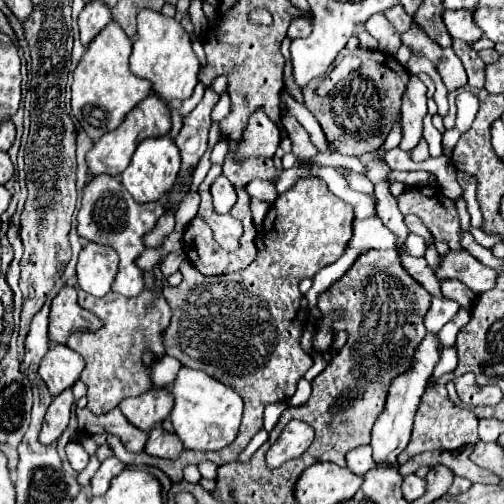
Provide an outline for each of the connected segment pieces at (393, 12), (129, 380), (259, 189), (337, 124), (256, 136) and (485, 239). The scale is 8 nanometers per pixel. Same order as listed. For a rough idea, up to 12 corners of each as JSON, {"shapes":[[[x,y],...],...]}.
{"shapes":[[[402,5],[388,9],[384,15],[398,33],[408,31],[414,21]],[[142,273],[138,297],[78,291],[104,323],[66,345],[86,361],[88,409],[152,389],[170,307]],[[255,179],[247,185],[250,196],[269,204],[278,194],[274,184]],[[354,49],[360,69],[304,105],[342,155],[384,143],[408,83],[406,67]],[[254,111],[236,145],[236,161],[270,157],[278,149],[278,127]],[[472,229],[474,239],[482,247],[490,249],[502,242],[500,235],[486,233],[482,229]]]}

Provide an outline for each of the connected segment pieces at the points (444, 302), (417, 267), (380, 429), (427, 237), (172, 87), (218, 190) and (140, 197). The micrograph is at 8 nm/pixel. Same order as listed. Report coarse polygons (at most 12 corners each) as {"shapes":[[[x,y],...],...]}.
{"shapes":[[[432,297],[426,329],[440,331],[458,311],[458,303]],[[400,251],[400,261],[430,295],[440,295],[440,281],[424,259]],[[426,333],[412,367],[392,381],[370,446],[376,467],[396,467],[420,399],[442,355]],[[410,214],[404,222],[410,233],[432,243],[432,235],[419,217]],[[144,9],[130,71],[164,101],[198,83],[192,39],[174,17]],[[224,175],[212,183],[214,209],[228,213],[236,203],[236,189]],[[168,135],[138,145],[120,181],[138,203],[172,187],[180,153]]]}

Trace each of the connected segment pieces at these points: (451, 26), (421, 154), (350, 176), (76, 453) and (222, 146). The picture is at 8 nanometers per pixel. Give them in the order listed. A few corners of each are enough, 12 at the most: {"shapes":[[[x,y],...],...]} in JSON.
{"shapes":[[[446,9],[452,39],[474,43],[482,37],[468,9]],[[426,139],[410,151],[410,159],[422,163],[430,157]],[[346,171],[350,189],[372,193],[372,183],[362,173]],[[76,441],[66,445],[74,471],[82,471],[88,465],[90,455]],[[220,133],[210,153],[212,163],[222,163],[228,153],[228,137]]]}

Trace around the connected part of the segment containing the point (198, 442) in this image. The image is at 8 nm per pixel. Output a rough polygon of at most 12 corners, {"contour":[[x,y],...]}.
{"contour":[[182,367],[170,419],[186,449],[236,439],[244,403],[204,371]]}

